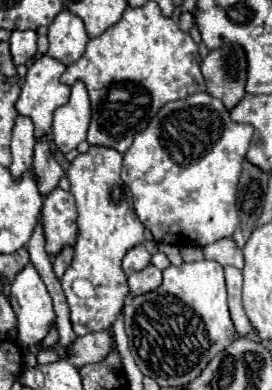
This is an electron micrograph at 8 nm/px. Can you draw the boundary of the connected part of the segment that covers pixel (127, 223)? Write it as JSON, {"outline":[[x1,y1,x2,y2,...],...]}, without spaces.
{"outline":[[91,146,85,154,79,154,67,170,71,194,75,196,79,212,79,238,75,244,73,264,61,278,61,286,67,296,71,326,77,336,111,328,129,294,121,260,127,250,145,240,145,228,133,210,131,190,119,178,121,162,123,154,115,152,115,148]]}

